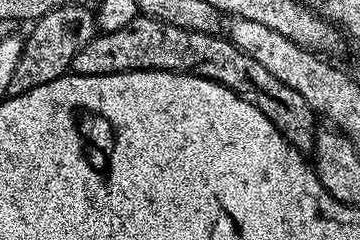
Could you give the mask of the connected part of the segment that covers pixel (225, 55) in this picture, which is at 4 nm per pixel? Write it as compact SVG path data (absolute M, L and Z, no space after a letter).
M138 16L134 22L118 30L107 30L94 34L92 40L83 44L79 52L75 52L72 73L83 76L107 76L122 74L132 70L166 70L176 74L194 74L212 82L231 88L231 92L240 94L289 141L289 145L302 152L312 151L319 129L318 115L295 92L295 88L287 88L283 80L271 76L259 60L247 56L247 52L230 42L228 37L220 33L204 34L203 32L187 32L183 28L175 28L175 24L163 24L159 20L151 20Z

